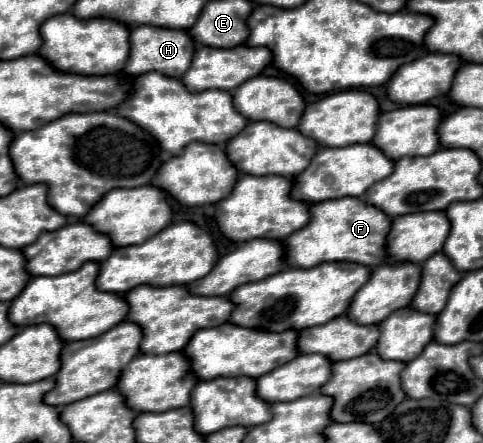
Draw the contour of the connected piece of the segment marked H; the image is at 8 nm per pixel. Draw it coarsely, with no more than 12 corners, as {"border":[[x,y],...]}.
{"border":[[139,26],[125,76],[181,78],[195,42],[185,30]]}

